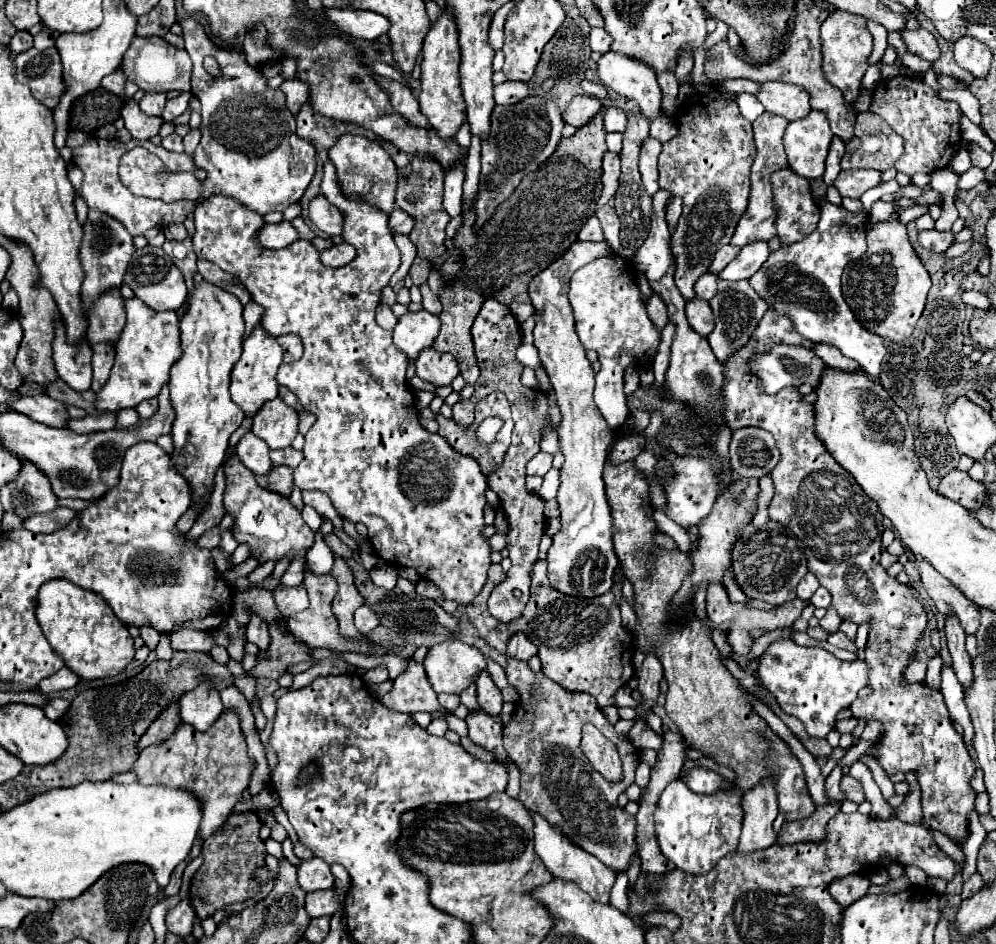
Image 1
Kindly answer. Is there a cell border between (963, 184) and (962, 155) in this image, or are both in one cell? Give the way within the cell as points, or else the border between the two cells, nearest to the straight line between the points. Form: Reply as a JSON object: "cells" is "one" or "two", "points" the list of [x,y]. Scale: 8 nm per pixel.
{"cells":"two","points":[[960,175],[964,172],[967,172],[973,165]]}

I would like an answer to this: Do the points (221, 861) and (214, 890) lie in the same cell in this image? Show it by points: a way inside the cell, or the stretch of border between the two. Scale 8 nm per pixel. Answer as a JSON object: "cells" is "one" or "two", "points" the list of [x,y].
{"cells":"one","points":[[211,874]]}

